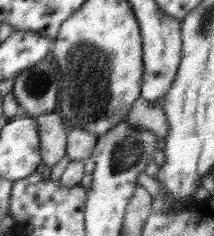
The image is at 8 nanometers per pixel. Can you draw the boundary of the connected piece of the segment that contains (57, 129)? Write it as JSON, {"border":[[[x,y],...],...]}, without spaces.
{"border":[[[52,113],[37,115],[35,120],[41,136],[42,161],[45,168],[52,170],[66,154],[67,129],[61,119]]]}

